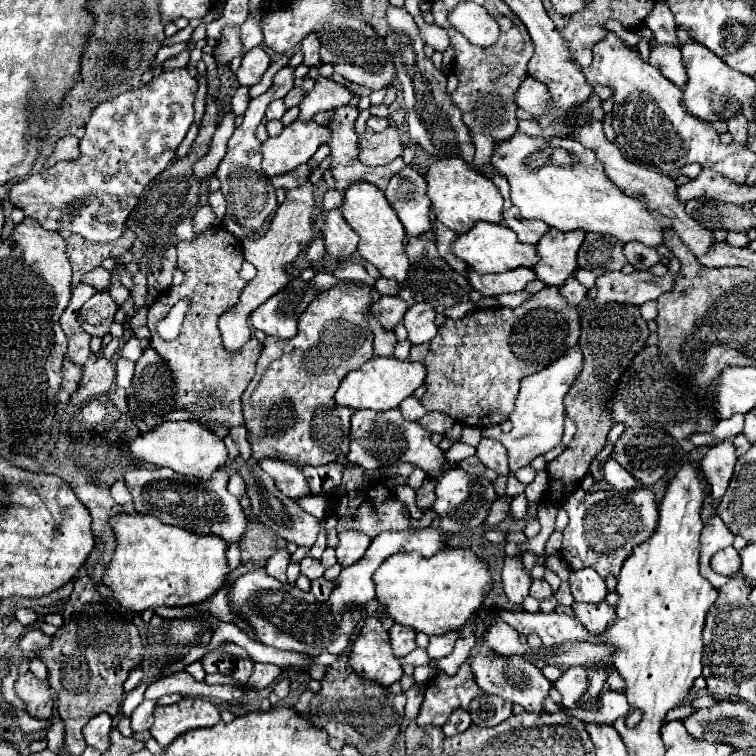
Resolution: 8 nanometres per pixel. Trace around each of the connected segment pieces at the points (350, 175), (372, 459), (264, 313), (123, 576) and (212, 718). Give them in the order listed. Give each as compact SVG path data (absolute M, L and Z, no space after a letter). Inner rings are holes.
M339 106L339 108L333 108L331 110L331 118L327 122L327 128L331 130L331 138L329 138L329 148L331 148L331 164L333 164L333 178L337 182L337 190L339 192L345 192L345 188L349 188L349 184L353 182L369 182L373 186L377 186L379 190L385 190L391 176L395 176L397 172L401 172L401 168L405 166L403 158L399 156L397 160L393 160L391 164L387 166L365 166L363 162L359 162L358 155L360 149L358 147L357 132L355 132L355 118L357 118L357 110L351 108L351 106Z
M399 408L391 412L353 412L351 416L351 450L347 460L365 470L377 470L395 462L409 462L423 468L427 474L439 476L447 470L445 452L435 446L429 432L419 422L409 422L401 416Z
M293 278L287 288L279 290L265 304L251 312L249 320L257 330L263 330L269 336L293 338L297 334L297 322L307 310L311 300L319 296L317 288L311 288L311 280Z
M115 514L109 518L109 526L115 534L115 554L107 564L101 582L111 588L113 600L117 600L125 610L143 612L157 606L191 606L207 600L215 594L229 574L227 566L227 544L217 536L195 536L177 526L167 526L151 514Z
M183 698L171 706L155 706L153 738L159 746L169 746L177 736L195 728L211 728L219 722L219 710L203 698Z

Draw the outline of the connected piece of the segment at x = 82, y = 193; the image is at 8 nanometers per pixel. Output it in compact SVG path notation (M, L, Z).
M177 68L161 72L141 88L127 90L113 100L101 102L85 126L81 156L77 160L59 162L13 184L11 204L25 210L25 216L37 220L45 230L69 230L91 242L117 240L123 234L125 220L135 208L145 184L149 184L159 172L169 166L169 162L175 158L177 146L193 124L195 92L197 80L185 68Z

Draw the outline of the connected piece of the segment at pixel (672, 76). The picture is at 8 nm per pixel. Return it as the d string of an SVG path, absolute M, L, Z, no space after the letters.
M653 42L653 50L651 50L651 58L649 64L659 68L659 72L671 80L675 86L683 88L687 82L687 72L681 60L681 50L675 46L667 46L667 44L657 44Z

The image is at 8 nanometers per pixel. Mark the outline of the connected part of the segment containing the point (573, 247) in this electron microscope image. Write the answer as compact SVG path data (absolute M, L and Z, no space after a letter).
M549 228L535 246L539 260L533 264L533 270L537 278L547 286L563 286L567 276L573 276L577 270L577 252L583 238L583 230L561 232Z

